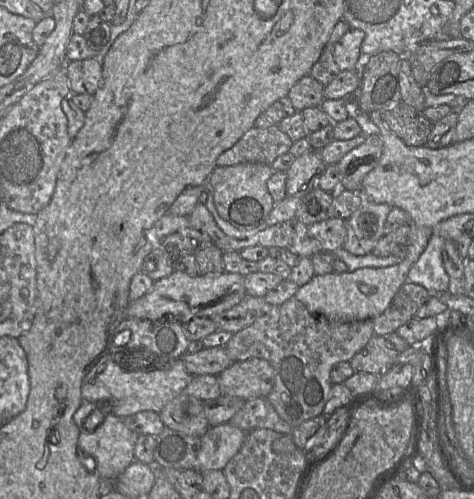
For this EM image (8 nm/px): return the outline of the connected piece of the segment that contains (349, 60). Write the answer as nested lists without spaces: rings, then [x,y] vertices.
[[[349,29],[332,49],[335,63],[341,71],[358,70],[363,62],[361,44],[365,37],[362,30]]]

